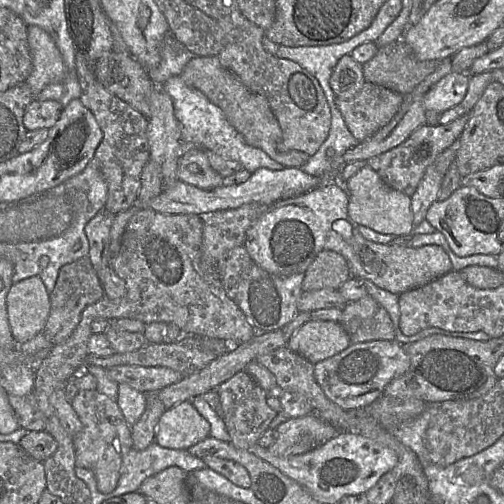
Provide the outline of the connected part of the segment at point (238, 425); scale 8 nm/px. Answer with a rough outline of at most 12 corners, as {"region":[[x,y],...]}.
{"region":[[245,370],[221,383],[222,419],[236,448],[257,443],[279,412]]}

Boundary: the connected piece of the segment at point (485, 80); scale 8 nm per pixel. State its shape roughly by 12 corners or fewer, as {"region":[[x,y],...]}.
{"region":[[496,72],[470,75],[464,99],[442,112],[439,124],[469,115]]}

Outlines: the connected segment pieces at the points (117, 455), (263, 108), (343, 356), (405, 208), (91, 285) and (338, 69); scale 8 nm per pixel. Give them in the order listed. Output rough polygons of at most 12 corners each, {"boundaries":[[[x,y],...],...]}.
{"boundaries":[[[94,390],[72,399],[81,430],[75,467],[99,492],[117,486],[133,446],[117,401]],[[217,56],[179,76],[217,105],[247,144],[284,167],[310,157],[278,150],[282,130],[267,99]],[[396,340],[351,343],[317,362],[345,410],[381,396],[410,359]],[[365,165],[347,180],[348,216],[413,233],[411,198]],[[89,256],[59,270],[42,331],[53,345],[104,294]],[[351,54],[335,65],[329,85],[340,99],[364,85],[363,67]]]}

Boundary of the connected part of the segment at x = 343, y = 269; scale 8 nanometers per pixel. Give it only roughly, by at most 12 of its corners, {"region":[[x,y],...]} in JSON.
{"region":[[323,250],[305,271],[303,291],[338,290],[345,258]]}

